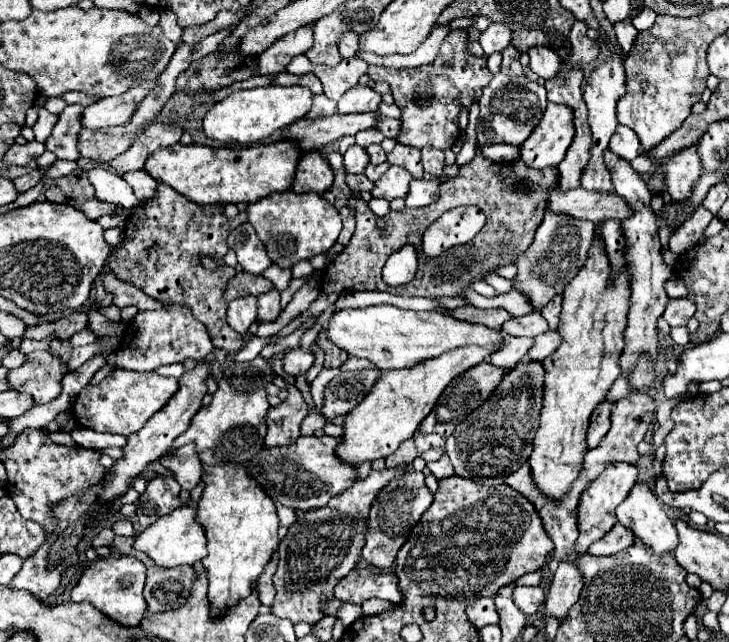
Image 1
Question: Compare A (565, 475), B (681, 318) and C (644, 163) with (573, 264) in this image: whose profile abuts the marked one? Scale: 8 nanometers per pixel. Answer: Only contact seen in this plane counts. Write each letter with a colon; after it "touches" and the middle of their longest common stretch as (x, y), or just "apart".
A: touches (580, 268)
B: apart
C: apart

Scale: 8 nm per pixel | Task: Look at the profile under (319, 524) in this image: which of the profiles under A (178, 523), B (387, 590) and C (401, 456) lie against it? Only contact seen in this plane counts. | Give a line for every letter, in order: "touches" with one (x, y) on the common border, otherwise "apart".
A: apart
B: touches (339, 581)
C: touches (397, 467)

